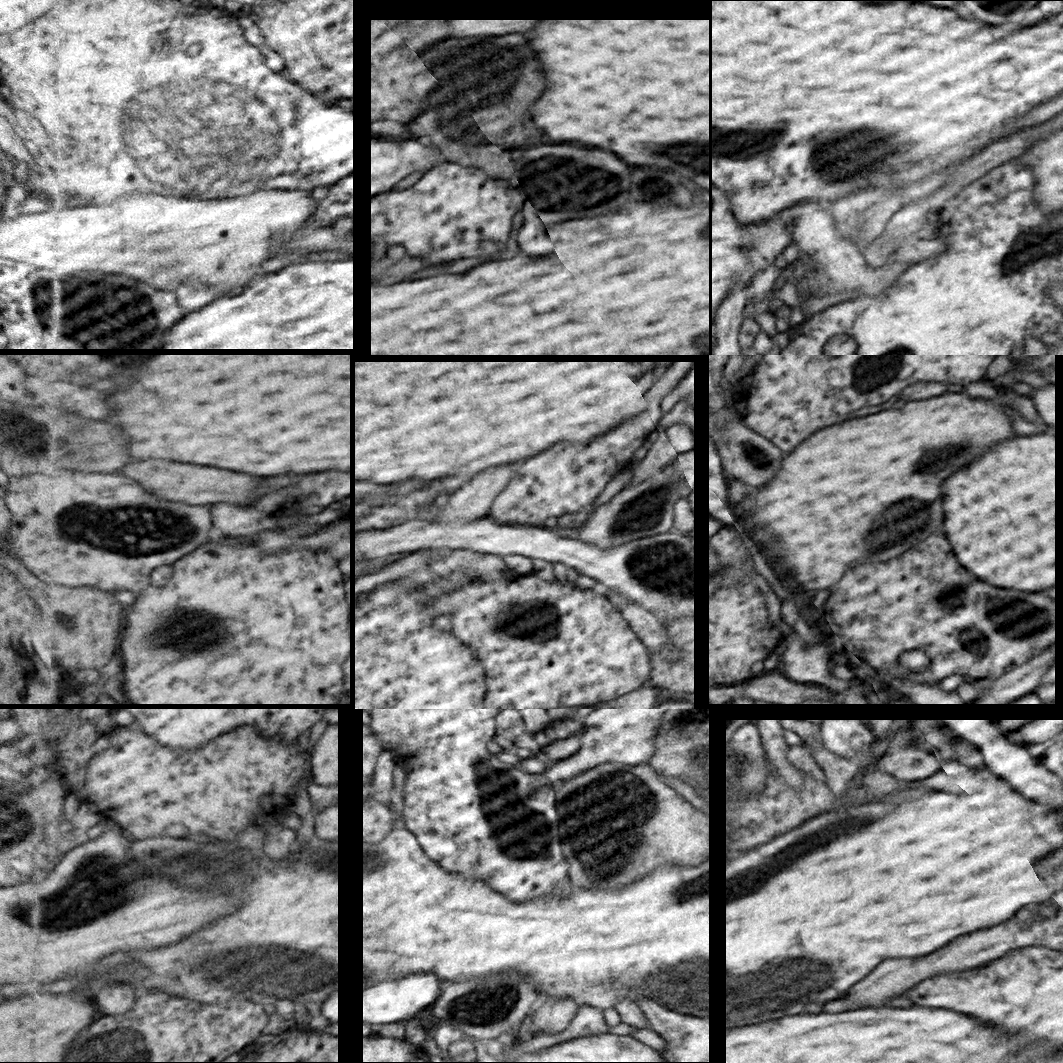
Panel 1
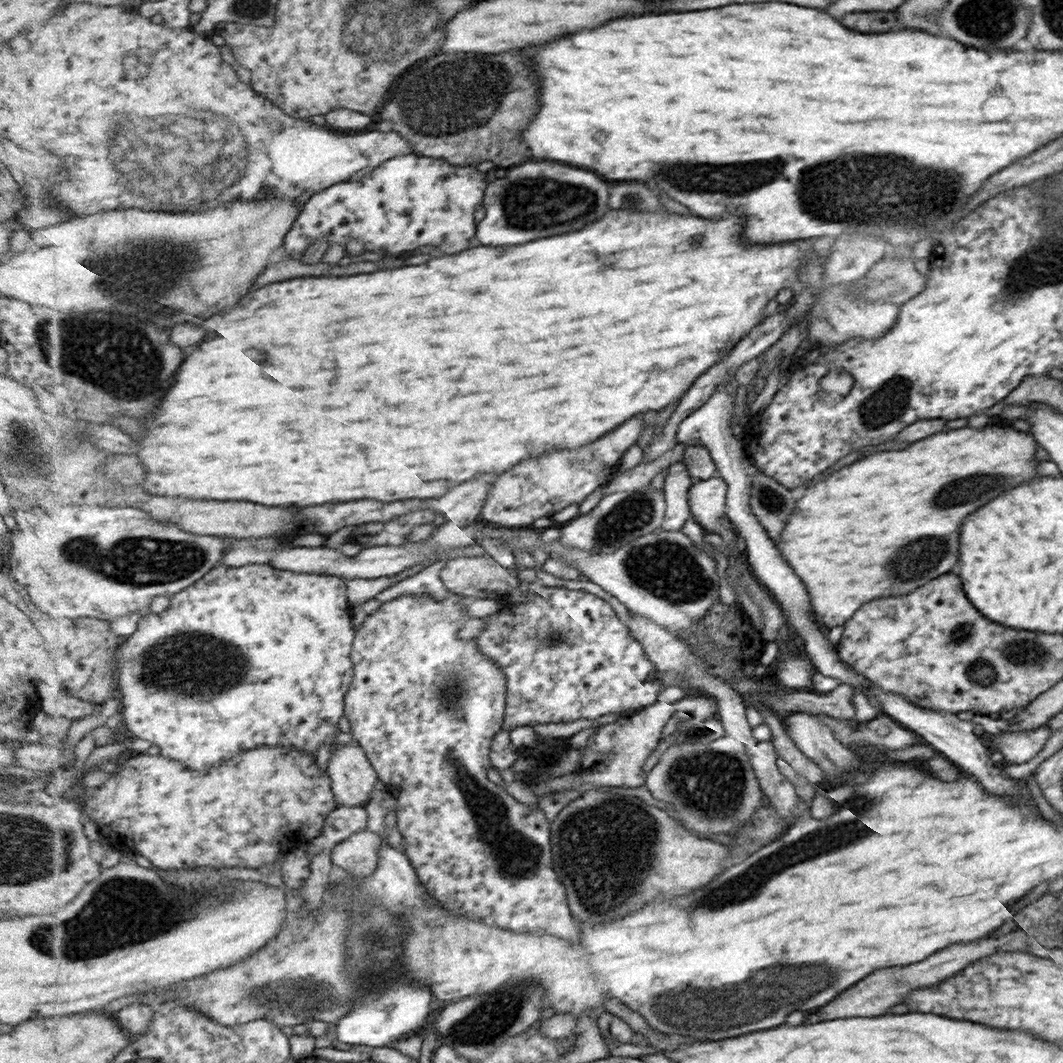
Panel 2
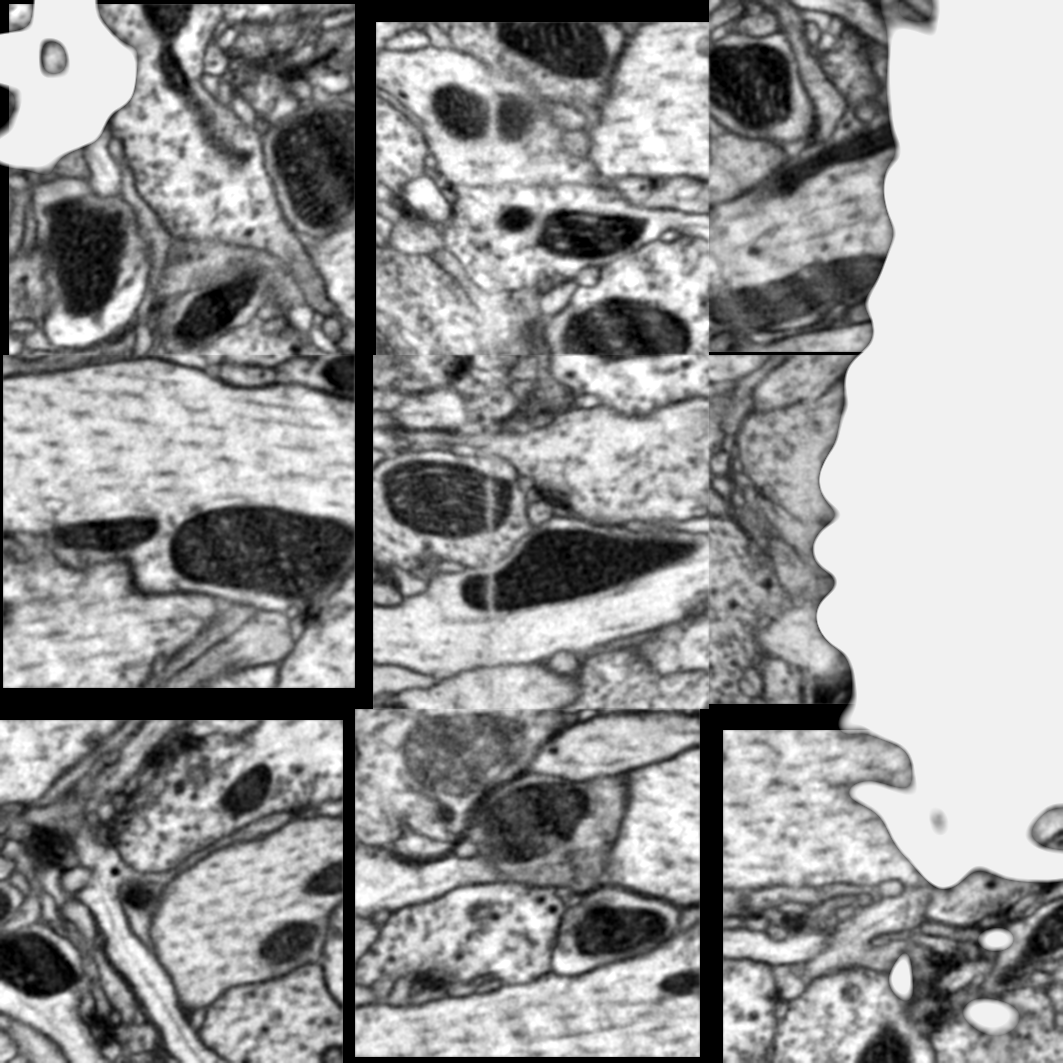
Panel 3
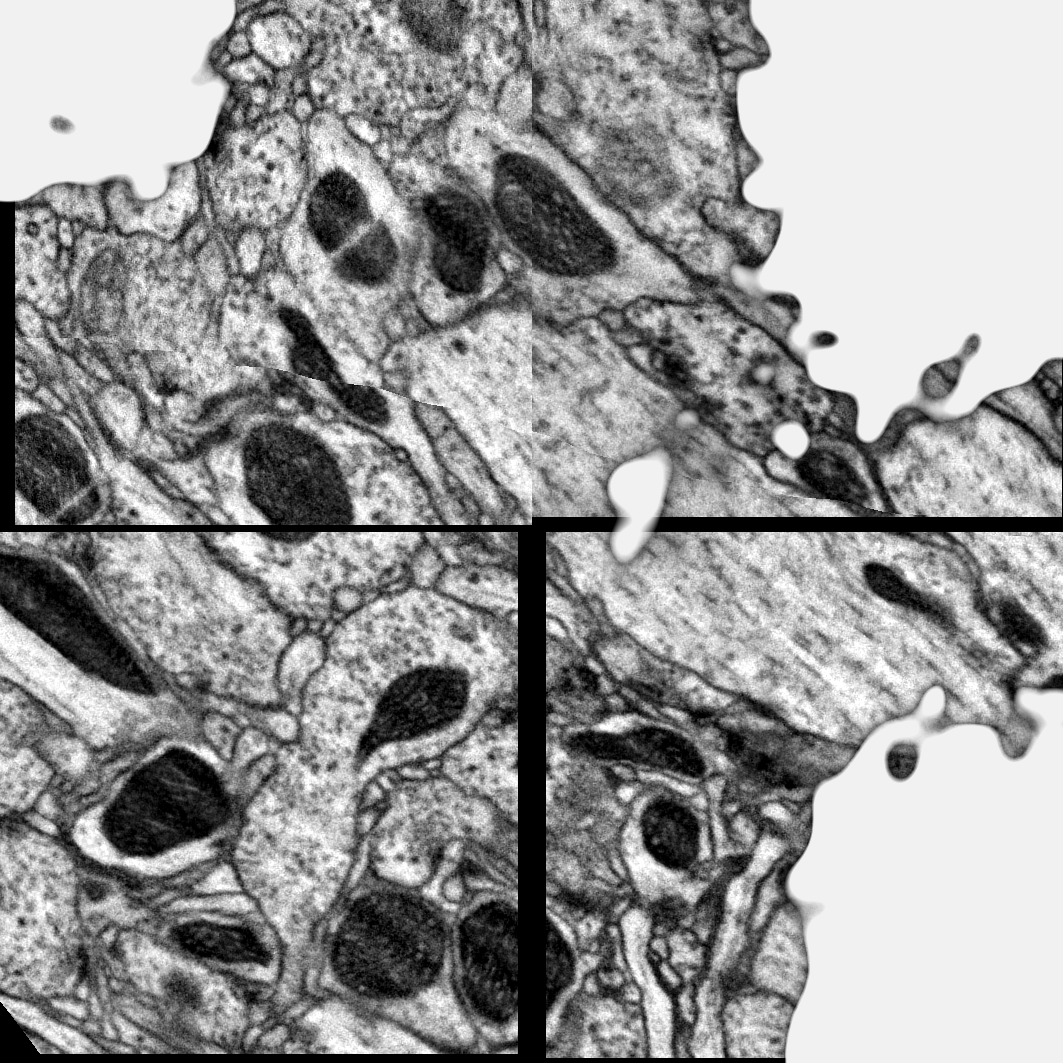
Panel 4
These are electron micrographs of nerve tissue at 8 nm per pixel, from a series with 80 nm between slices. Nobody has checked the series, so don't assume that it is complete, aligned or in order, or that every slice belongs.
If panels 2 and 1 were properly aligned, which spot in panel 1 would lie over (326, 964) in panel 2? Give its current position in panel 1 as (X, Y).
(305, 938)

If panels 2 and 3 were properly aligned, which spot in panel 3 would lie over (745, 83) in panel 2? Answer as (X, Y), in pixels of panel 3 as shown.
(122, 441)

